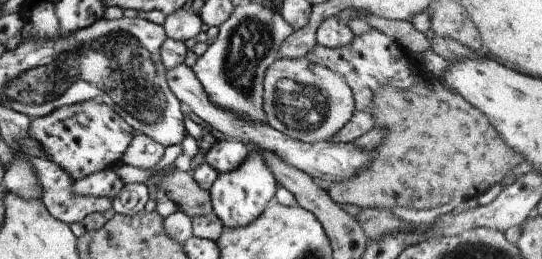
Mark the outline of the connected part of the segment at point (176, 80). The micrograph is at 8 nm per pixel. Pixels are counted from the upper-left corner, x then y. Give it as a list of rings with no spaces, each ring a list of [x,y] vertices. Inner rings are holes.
[[[184,62],[176,67],[167,69],[165,78],[170,91],[178,98],[182,107],[187,111],[192,111],[196,117],[208,123],[212,129],[217,129],[220,133],[239,140],[247,149],[255,148],[260,152],[266,151],[273,153],[283,162],[298,168],[310,177],[324,179],[324,181],[328,181],[329,183],[339,182],[352,177],[368,164],[371,165],[373,150],[370,152],[360,151],[351,142],[347,144],[330,141],[316,142],[313,144],[304,143],[289,138],[268,124],[254,120],[245,120],[230,110],[219,108],[209,100],[202,84],[195,78],[192,68],[186,66]]]

